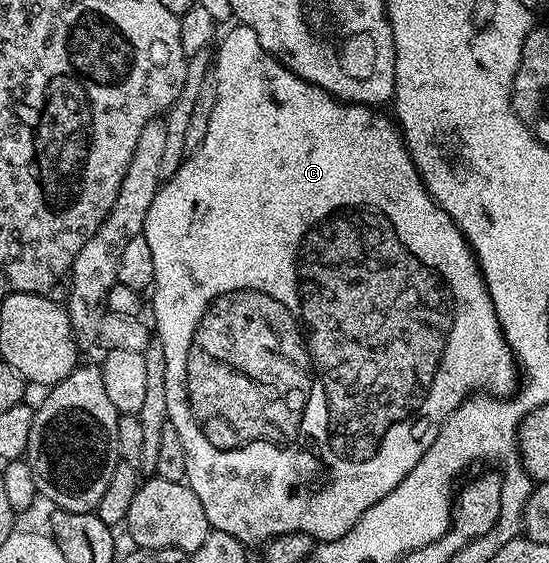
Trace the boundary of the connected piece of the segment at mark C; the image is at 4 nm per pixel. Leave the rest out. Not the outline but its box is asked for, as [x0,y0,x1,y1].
[145,23,521,547]

